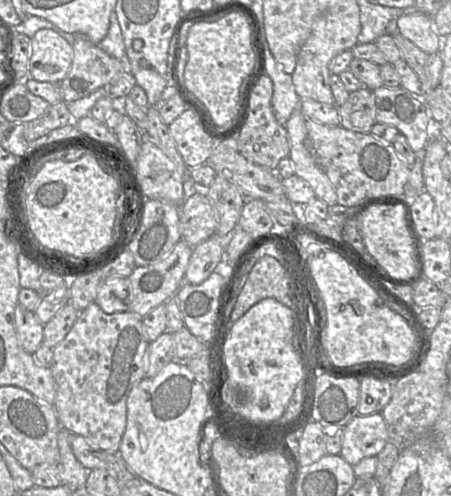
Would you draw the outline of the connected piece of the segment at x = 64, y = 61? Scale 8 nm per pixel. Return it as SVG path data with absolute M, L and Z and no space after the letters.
M40 29L31 37L29 76L37 81L60 83L73 59L73 46L51 29Z

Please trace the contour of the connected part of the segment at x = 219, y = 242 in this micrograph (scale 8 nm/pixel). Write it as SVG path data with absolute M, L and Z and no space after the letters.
M215 233L192 249L184 282L198 285L204 282L215 269L221 268L222 254L231 241L231 235Z

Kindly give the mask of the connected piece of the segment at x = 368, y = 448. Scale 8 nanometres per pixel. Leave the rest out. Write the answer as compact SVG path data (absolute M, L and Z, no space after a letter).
M381 413L357 415L343 427L340 456L354 466L366 457L377 456L388 441L387 425Z

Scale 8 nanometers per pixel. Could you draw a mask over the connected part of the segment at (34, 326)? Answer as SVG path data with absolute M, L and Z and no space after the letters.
M20 304L15 308L14 317L20 345L26 352L34 354L43 344L44 324L39 321L34 312Z

